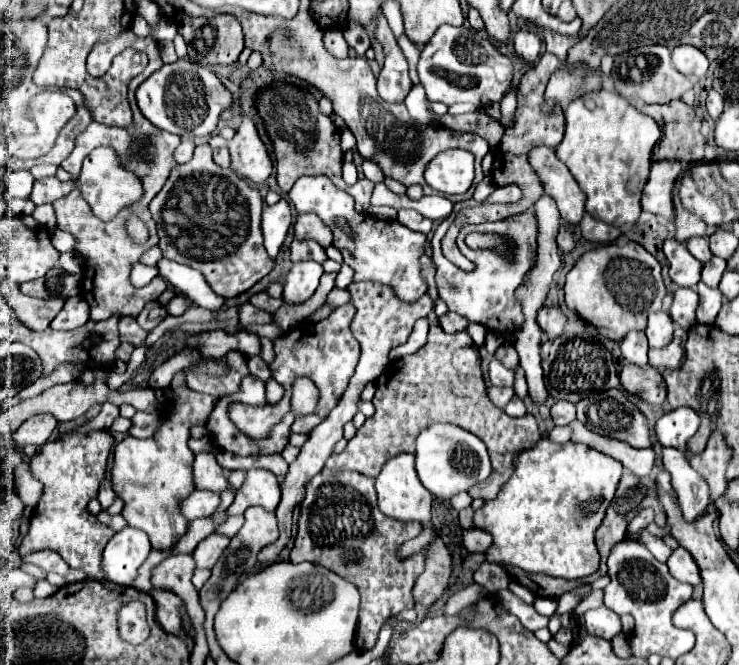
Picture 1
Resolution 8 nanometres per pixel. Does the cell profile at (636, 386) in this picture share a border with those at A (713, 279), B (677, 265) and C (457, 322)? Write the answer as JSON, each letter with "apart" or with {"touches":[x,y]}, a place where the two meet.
{"A":"apart","B":"apart","C":"apart"}

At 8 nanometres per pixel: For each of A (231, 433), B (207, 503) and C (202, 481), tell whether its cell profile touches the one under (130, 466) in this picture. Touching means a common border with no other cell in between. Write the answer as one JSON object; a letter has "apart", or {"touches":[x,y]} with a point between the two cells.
{"A":{"touches":[211,411]},"B":{"touches":[179,506]},"C":{"touches":[192,472]}}

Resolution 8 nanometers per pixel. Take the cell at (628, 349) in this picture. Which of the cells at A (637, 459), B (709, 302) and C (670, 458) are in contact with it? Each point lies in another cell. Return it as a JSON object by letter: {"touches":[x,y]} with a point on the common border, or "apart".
{"A":"apart","B":"apart","C":"apart"}

